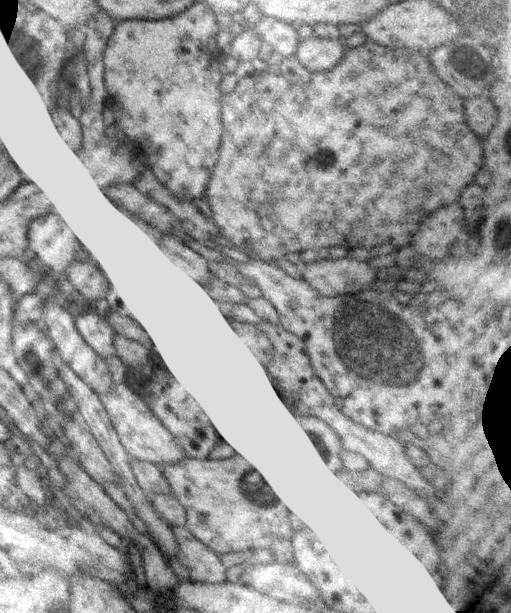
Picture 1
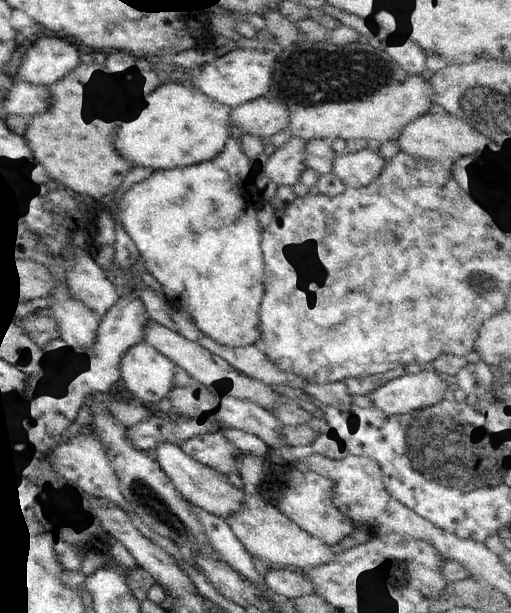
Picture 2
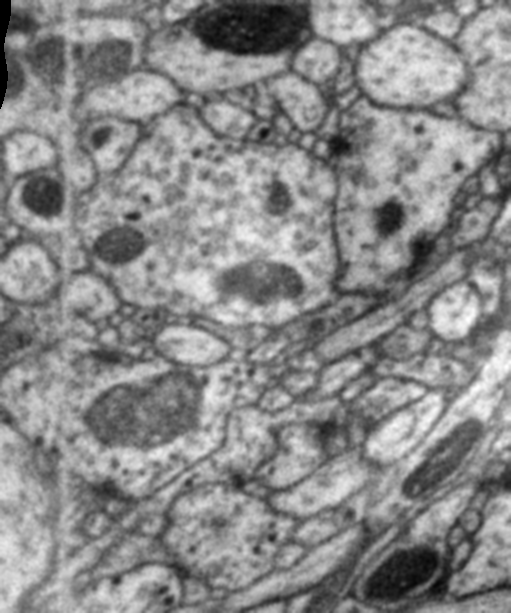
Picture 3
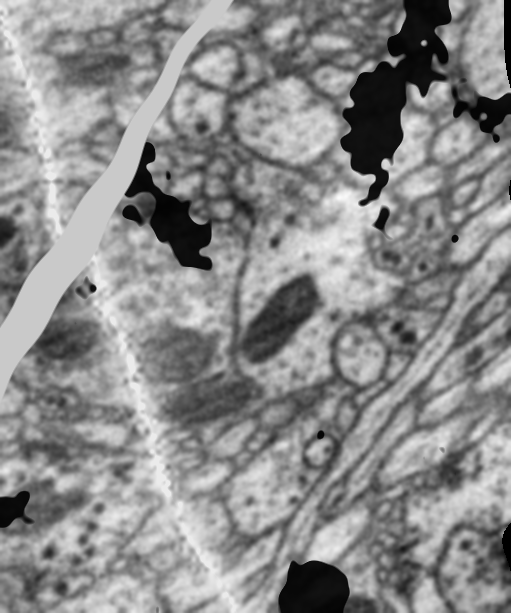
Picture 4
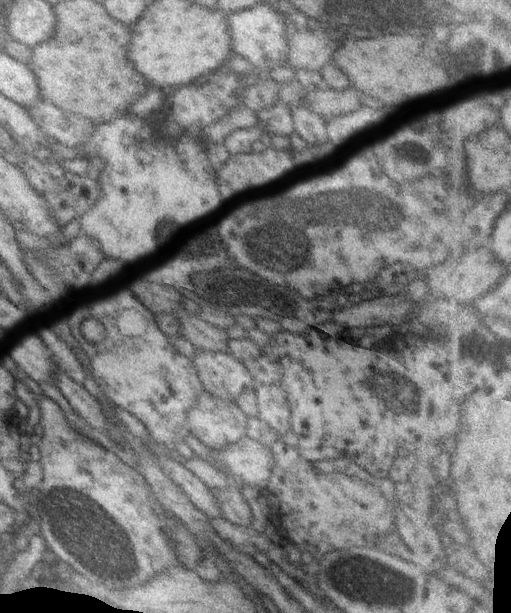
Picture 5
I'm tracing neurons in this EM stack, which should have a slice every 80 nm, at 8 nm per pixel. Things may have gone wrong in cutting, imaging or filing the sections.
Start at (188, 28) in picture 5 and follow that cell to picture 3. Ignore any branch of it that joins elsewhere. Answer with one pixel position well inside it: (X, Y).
(408, 67)

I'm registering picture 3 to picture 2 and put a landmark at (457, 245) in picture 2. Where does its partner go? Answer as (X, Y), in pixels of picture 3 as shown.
(140, 201)

